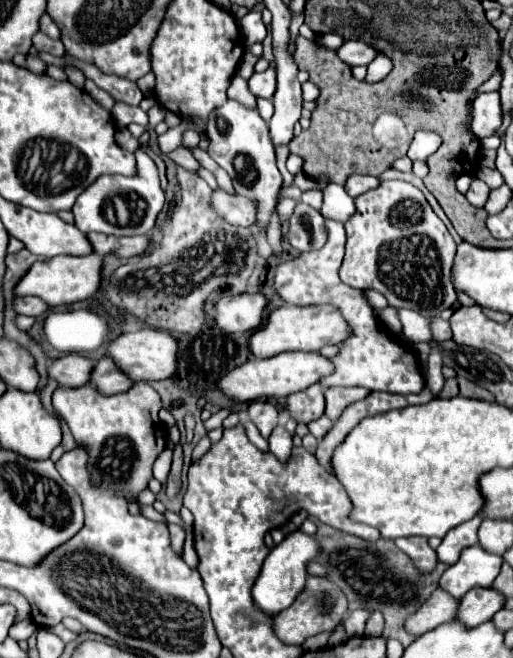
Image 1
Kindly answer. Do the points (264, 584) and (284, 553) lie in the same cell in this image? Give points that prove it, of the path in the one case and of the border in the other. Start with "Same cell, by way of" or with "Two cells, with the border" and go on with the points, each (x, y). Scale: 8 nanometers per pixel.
Same cell, by way of (269, 568)

